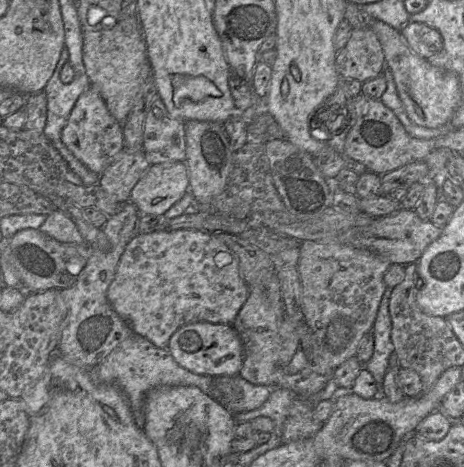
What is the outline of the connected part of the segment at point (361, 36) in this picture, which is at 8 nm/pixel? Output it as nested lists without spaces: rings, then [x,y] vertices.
[[[370,28],[354,29],[350,38],[336,56],[336,68],[342,80],[353,78],[362,83],[381,75],[385,69],[386,59],[376,33]]]

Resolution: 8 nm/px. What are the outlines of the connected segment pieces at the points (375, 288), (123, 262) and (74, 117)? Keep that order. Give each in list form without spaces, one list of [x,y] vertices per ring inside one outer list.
[[[301,241],[298,271],[304,322],[313,332],[322,357],[333,369],[356,356],[363,336],[373,329],[387,289],[384,275],[392,263],[384,256],[339,243]]]
[[[153,230],[148,233],[135,234],[128,242],[123,254],[120,257],[116,268],[115,276],[107,289],[107,300],[114,311],[127,322],[133,333],[142,336],[154,346],[167,349],[171,336],[182,326],[198,323],[210,322],[215,324],[232,325],[238,312],[245,304],[249,295],[249,287],[241,277],[239,272],[239,260],[237,255],[216,235],[198,230]]]
[[[92,85],[76,101],[61,132],[65,146],[89,170],[101,175],[124,150],[123,127],[109,112],[103,98]]]

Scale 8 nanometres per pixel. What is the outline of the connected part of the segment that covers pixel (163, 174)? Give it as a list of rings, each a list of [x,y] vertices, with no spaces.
[[[166,162],[150,165],[148,170],[133,187],[129,202],[133,203],[140,214],[164,216],[179,202],[189,189],[188,169],[185,162]]]

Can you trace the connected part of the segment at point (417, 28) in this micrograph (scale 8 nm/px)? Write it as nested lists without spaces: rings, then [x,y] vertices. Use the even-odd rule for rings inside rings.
[[[422,22],[408,23],[401,34],[412,51],[425,59],[443,49],[443,38],[439,31]]]

